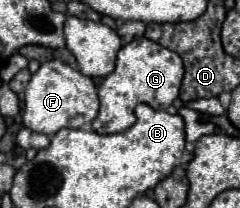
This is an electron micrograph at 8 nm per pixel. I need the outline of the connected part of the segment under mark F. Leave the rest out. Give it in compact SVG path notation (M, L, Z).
M59 59L41 63L39 71L31 77L25 89L23 125L31 131L55 135L59 129L65 127L81 129L85 123L91 123L97 117L97 113L99 113L99 97L93 79Z

